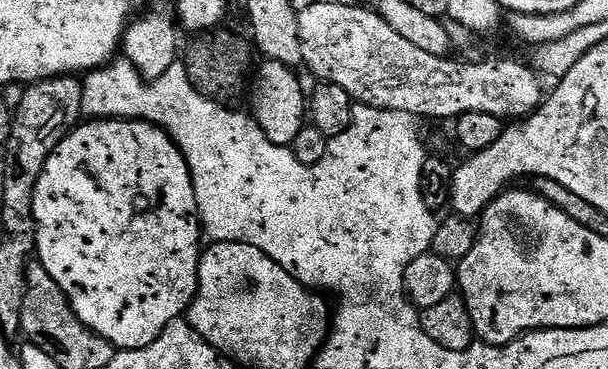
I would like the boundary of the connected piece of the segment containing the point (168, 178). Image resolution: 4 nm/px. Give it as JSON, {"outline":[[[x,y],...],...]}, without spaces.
{"outline":[[[97,119],[80,122],[74,129],[68,130],[63,140],[55,146],[55,152],[49,157],[49,161],[45,161],[33,193],[33,217],[37,261],[66,293],[79,320],[93,333],[105,337],[105,341],[109,341],[119,351],[136,351],[149,346],[173,320],[180,318],[194,301],[199,284],[201,254],[199,210],[195,204],[195,190],[186,157],[162,127],[156,127],[154,123],[142,119]]]}

